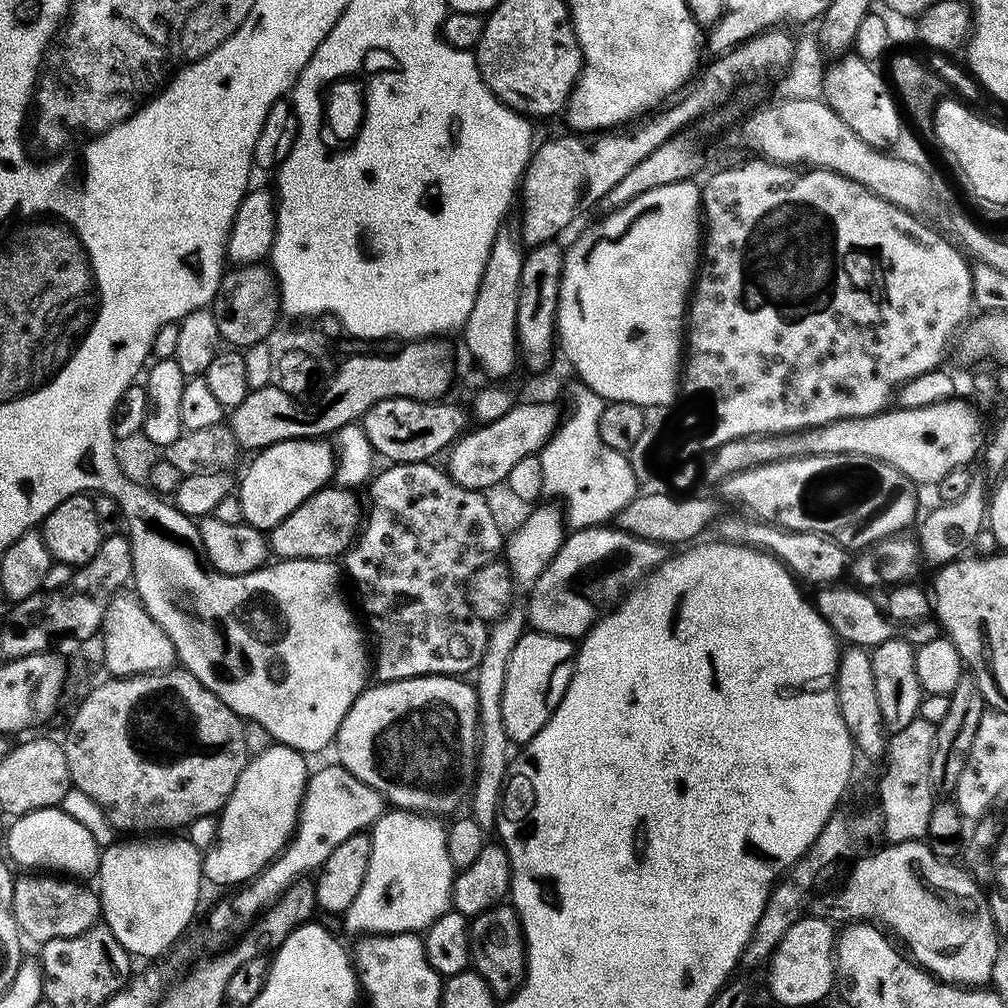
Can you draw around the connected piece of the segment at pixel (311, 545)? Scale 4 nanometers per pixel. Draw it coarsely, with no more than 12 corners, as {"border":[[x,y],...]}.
{"border":[[325,486],[267,533],[273,557],[343,557],[362,527],[351,487]]}

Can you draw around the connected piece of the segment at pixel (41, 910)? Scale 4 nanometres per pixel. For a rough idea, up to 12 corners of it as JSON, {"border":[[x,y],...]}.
{"border":[[15,877],[12,913],[37,942],[82,934],[100,897],[72,878]]}

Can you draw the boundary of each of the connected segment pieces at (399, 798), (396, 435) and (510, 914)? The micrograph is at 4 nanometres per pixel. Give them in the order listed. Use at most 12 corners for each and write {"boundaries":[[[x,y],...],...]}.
{"boundaries":[[[459,676],[373,683],[338,762],[393,809],[447,817],[476,780]],[[390,398],[360,421],[389,463],[433,459],[467,429],[446,401]],[[511,903],[471,917],[471,967],[497,1001],[524,980],[524,931]]]}

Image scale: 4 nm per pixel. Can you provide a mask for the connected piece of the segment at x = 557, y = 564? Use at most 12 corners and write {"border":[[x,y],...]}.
{"border":[[618,526],[573,531],[527,623],[583,638],[666,560]]}

